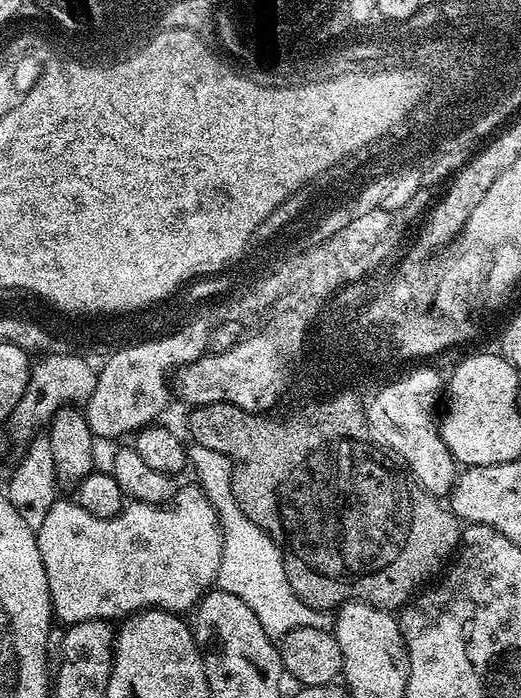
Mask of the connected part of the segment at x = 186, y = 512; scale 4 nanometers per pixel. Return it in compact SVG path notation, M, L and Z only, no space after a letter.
M189 482L185 488L183 485L176 495L163 506L132 502L114 518L94 518L90 514L86 514L86 510L82 510L80 504L73 502L71 499L68 500L63 500L63 498L57 499L46 512L40 528L35 531L38 554L42 554L42 566L46 566L46 578L50 586L52 610L55 619L61 625L71 626L78 622L86 622L87 620L106 620L112 622L115 621L115 616L127 618L141 610L150 608L163 608L166 612L184 614L187 613L187 608L188 611L195 609L196 605L200 602L200 597L216 584L216 575L220 569L220 559L222 558L224 534L220 531L219 516L216 515L214 508L210 506L204 491L195 483Z

